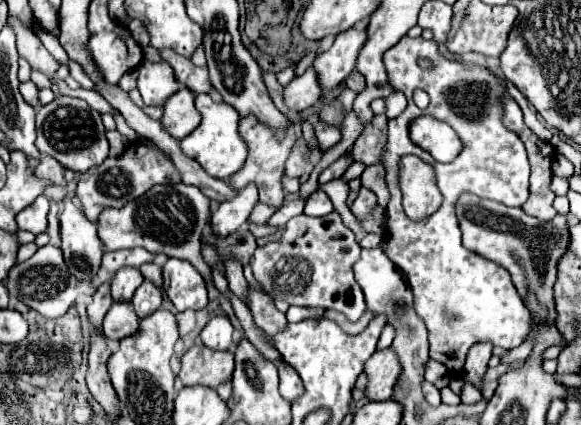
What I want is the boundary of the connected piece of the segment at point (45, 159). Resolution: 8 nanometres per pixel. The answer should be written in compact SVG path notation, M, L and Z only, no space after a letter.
M42 156L42 158L40 158L40 164L36 166L36 174L38 174L40 178L48 178L48 180L54 180L56 184L66 186L66 182L64 182L64 166L58 164L58 162L56 162L54 158L50 158L50 156Z

